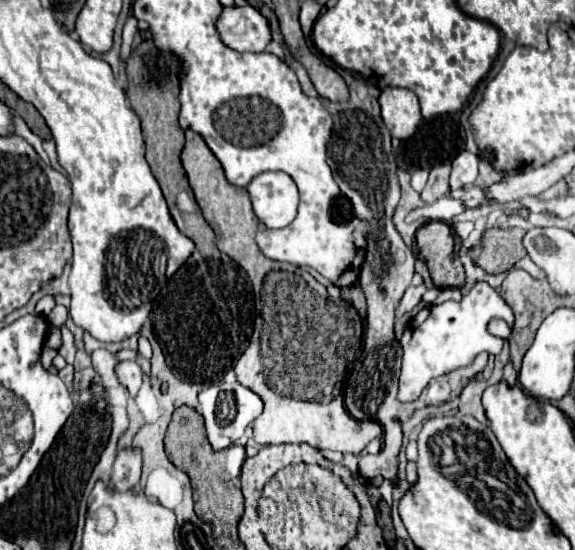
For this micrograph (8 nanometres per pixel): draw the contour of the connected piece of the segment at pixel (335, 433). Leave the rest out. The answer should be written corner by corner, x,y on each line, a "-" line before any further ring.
186,131
186,145
182,151
182,165
188,173
190,187
196,201
202,209
204,219
210,223
210,227
216,233
218,249
226,253
230,259
234,259
250,277
254,291
254,306
256,319
254,320
254,331
246,351
236,361
236,377
244,387
250,387
260,399
264,401
262,415
254,421
254,441
262,445
282,445
282,443
308,443
316,449
332,449
340,453
362,453
364,447
382,435
382,427
376,421
356,421
348,415
344,409
342,399
342,381
346,367
334,367
334,357
338,361
338,353
344,353
344,361
352,357
362,345
362,319
358,311
346,303
344,299
332,299
324,285
312,279
310,273
302,271
300,267
288,265
288,263
276,263
268,259
260,247
256,245
254,237
258,231
258,217
252,211
248,191
244,187
236,187
228,183
224,177
222,165
214,157
214,153
206,147
204,139
194,133

